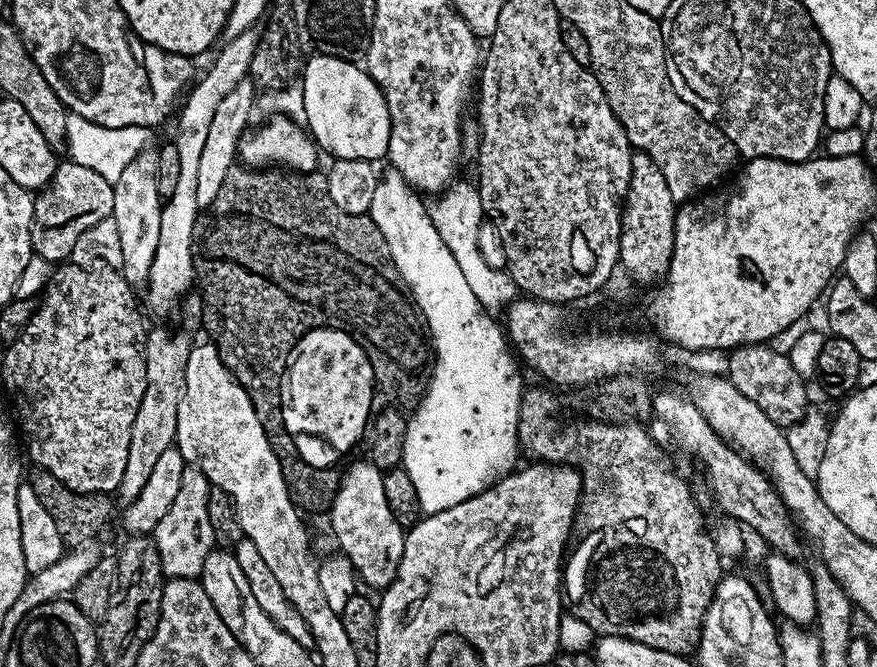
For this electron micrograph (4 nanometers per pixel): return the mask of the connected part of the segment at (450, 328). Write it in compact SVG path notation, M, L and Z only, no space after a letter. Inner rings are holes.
M389 167L387 171L388 173L385 176L383 173L376 181L376 185L374 186L374 202L370 202L370 210L367 215L372 217L372 221L376 223L378 230L382 230L382 238L386 238L394 266L406 282L406 286L409 292L411 292L415 304L423 307L425 318L432 323L432 329L435 333L435 345L437 346L437 358L440 360L440 367L437 369L436 384L431 385L432 392L428 392L428 400L417 404L414 411L408 416L408 429L406 430L406 438L404 439L403 459L408 461L404 469L410 474L414 490L418 490L418 502L420 503L421 513L431 514L433 512L441 512L442 510L450 510L450 506L458 506L458 502L466 502L471 496L477 496L479 492L483 492L489 484L493 483L494 477L497 474L507 473L515 465L512 463L516 460L516 452L518 456L518 437L516 431L518 430L518 422L520 421L520 399L523 398L526 391L526 383L524 384L523 378L520 377L521 365L518 363L517 357L514 355L513 349L506 339L505 329L501 325L499 328L492 321L493 313L481 306L478 298L474 298L474 290L470 290L470 285L466 283L466 277L463 276L462 270L454 258L454 254L450 254L446 242L442 242L442 234L432 222L429 205L427 203L424 205L419 200L421 197L417 195L411 185L404 181L402 174L398 174L396 168Z

